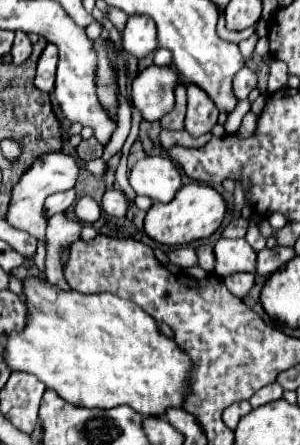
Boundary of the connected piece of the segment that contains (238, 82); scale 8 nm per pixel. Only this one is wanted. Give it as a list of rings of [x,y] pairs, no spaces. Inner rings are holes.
[[[242,67],[232,79],[232,91],[236,99],[246,99],[254,87],[256,87],[256,75],[248,67]]]

